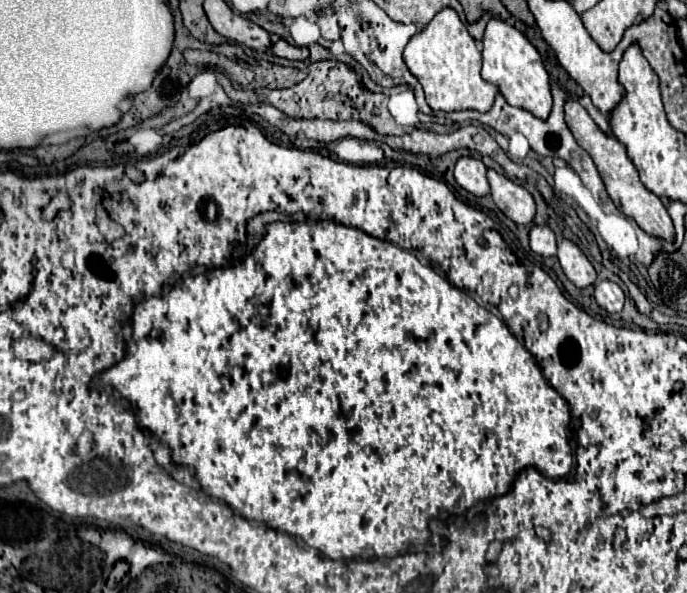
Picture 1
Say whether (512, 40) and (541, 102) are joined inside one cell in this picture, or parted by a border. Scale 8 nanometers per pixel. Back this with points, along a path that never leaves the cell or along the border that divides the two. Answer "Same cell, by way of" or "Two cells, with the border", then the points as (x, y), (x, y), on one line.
Same cell, by way of (534, 94)

